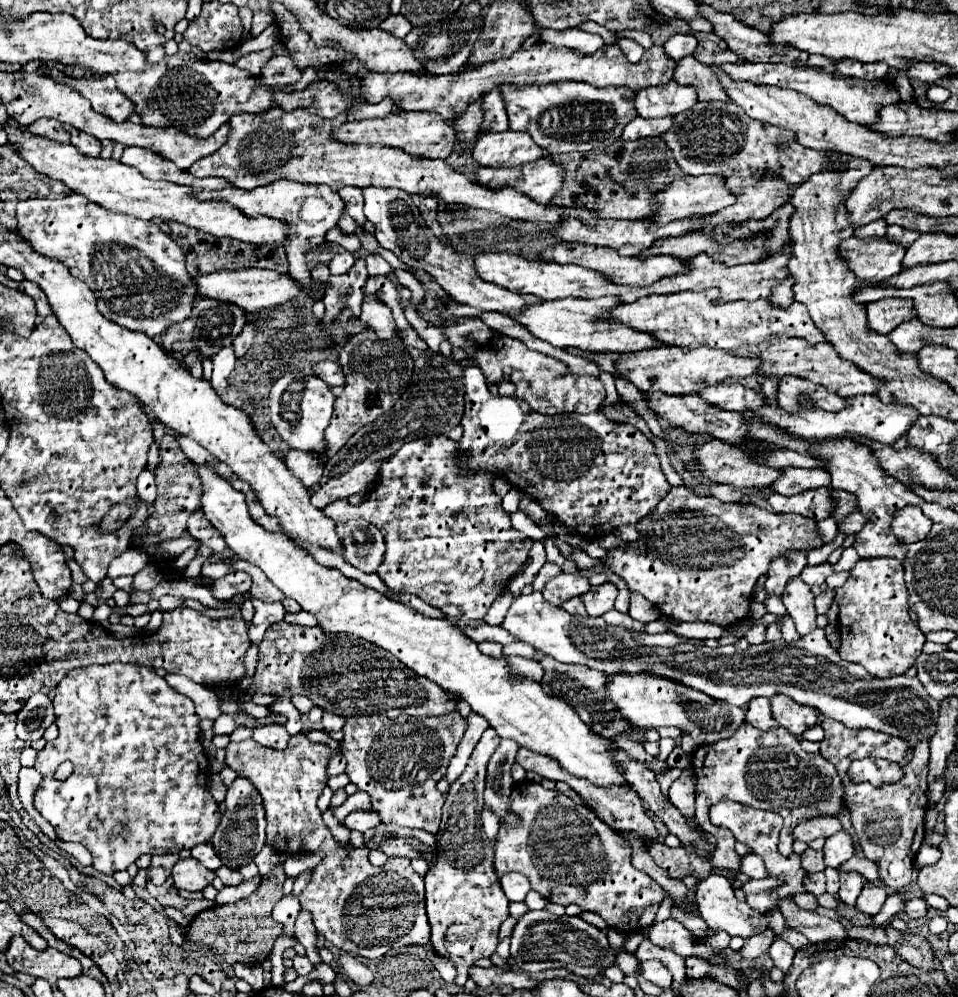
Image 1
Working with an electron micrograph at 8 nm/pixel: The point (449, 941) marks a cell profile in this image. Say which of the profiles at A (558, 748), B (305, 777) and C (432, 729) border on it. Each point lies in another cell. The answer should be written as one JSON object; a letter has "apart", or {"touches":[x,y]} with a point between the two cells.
{"A":{"touches":[495,732]},"B":{"touches":[425,909]},"C":{"touches":[441,814]}}

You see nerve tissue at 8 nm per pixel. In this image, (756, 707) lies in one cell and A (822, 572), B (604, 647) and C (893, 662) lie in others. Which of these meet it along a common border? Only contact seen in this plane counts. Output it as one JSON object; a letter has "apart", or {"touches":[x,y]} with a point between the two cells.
{"A":"apart","B":{"touches":[753,698]},"C":"apart"}

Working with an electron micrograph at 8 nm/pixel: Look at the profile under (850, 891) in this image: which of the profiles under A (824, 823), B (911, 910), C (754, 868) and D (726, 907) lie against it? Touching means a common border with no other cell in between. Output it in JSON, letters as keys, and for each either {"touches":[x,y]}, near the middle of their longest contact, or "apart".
{"A":"apart","B":"apart","C":"apart","D":"apart"}

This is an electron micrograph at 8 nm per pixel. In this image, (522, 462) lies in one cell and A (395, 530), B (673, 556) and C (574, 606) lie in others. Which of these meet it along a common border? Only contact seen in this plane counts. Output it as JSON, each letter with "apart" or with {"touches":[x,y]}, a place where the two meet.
{"A":{"touches":[481,468]},"B":{"touches":[655,508]},"C":"apart"}

